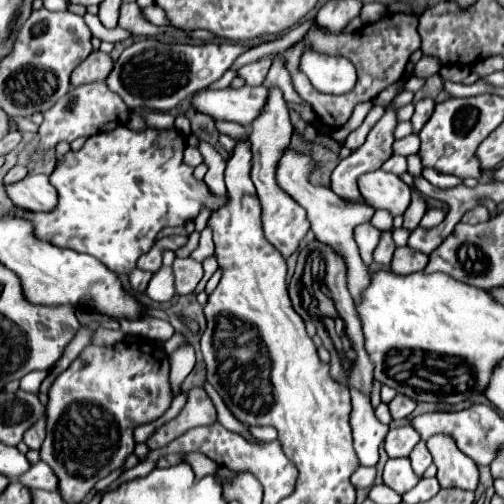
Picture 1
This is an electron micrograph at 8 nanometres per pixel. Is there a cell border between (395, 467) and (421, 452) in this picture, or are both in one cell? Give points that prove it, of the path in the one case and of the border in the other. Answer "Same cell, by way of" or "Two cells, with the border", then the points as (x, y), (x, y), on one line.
Two cells, with the border (408, 457), (410, 459), (414, 472), (419, 477), (421, 477)

